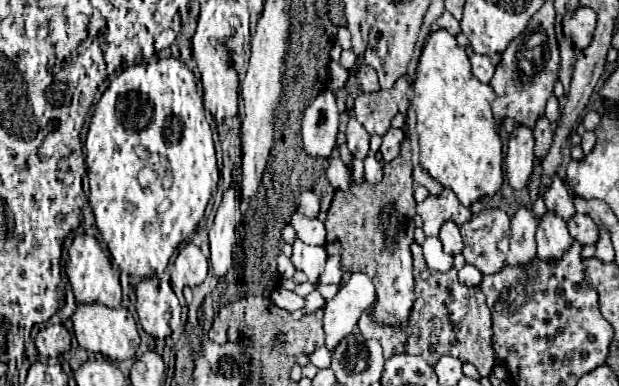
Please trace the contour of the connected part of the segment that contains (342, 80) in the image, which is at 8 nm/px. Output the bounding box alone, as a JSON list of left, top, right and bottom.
[326,60,348,90]

